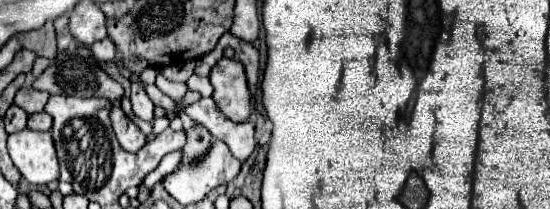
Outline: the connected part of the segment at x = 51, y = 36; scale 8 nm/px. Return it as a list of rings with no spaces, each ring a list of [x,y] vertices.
[[[46,21],[40,29],[18,33],[16,39],[24,49],[34,51],[36,55],[42,55],[48,59],[54,59],[56,55],[56,29],[52,21]]]

